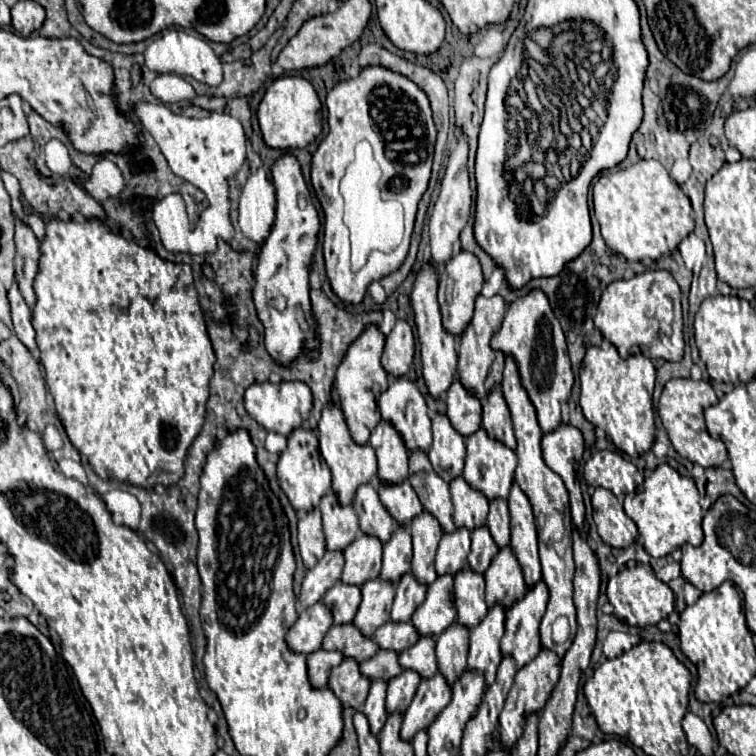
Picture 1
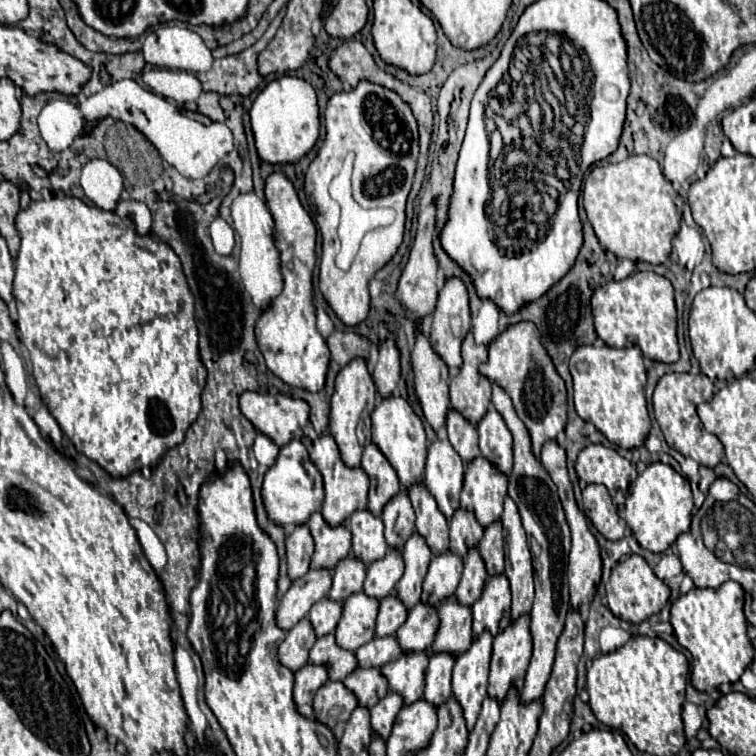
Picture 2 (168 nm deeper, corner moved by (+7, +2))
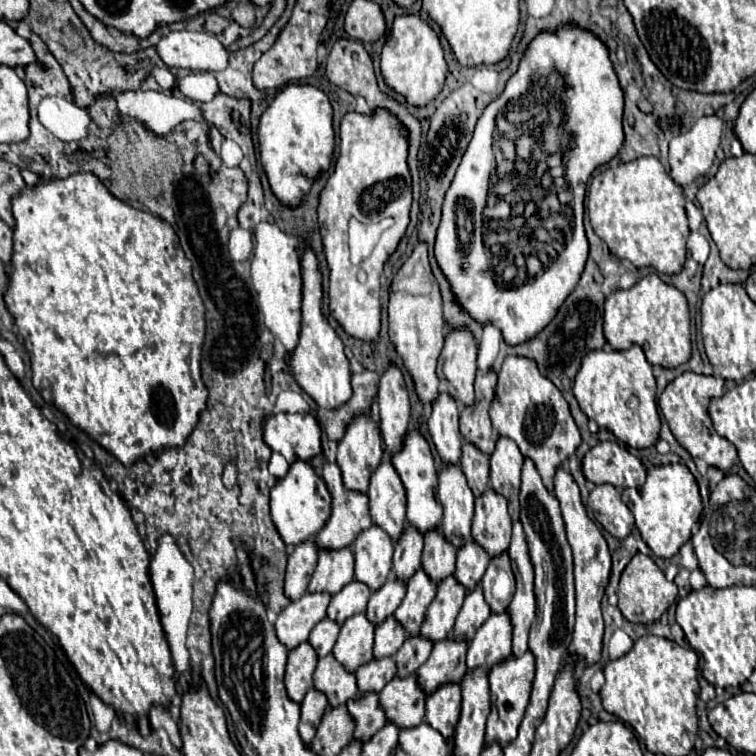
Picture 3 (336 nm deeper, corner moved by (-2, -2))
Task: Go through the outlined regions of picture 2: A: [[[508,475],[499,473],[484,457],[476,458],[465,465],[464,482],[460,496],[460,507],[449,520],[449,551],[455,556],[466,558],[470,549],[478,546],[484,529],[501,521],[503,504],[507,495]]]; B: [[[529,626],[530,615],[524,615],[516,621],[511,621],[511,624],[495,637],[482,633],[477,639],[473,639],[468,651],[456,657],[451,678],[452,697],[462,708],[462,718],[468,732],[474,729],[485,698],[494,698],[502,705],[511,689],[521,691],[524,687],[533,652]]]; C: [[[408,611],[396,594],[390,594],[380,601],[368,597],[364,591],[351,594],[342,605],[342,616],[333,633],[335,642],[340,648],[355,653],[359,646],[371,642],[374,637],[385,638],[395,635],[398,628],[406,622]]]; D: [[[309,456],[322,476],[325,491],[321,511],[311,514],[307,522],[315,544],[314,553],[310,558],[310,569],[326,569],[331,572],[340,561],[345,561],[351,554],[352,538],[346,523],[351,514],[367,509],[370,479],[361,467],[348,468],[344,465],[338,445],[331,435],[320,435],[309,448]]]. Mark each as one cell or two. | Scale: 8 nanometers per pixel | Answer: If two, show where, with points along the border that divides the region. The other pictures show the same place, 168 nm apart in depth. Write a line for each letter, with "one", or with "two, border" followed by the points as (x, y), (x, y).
A: two, border (461, 509), (469, 511), (483, 529)
B: two, border (493, 637), (488, 664), (487, 696)
C: two, border (379, 601), (377, 615), (374, 619), (375, 636)
D: two, border (321, 511), (323, 519), (331, 527), (345, 524)

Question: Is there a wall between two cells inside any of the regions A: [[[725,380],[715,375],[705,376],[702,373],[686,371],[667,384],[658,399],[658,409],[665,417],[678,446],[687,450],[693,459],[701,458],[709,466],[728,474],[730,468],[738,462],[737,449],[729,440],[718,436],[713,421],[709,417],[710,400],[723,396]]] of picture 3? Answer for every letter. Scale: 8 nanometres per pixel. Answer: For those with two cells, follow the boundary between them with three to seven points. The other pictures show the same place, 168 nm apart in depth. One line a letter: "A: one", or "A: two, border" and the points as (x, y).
A: one

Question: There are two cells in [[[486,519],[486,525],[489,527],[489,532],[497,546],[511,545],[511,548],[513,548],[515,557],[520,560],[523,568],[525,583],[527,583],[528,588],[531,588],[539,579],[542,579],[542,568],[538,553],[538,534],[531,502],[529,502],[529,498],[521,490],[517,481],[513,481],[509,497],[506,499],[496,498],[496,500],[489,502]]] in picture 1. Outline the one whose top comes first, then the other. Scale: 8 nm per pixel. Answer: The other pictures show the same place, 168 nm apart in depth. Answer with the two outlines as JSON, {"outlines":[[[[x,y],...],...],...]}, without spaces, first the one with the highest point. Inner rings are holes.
{"outlines":[[[[517,481],[511,485],[506,498],[510,513],[510,545],[515,557],[520,560],[525,583],[531,588],[542,579],[542,568],[538,553],[538,534],[535,517],[529,498]]],[[[507,499],[491,500],[486,519],[486,525],[497,546],[510,545],[510,513]]]]}

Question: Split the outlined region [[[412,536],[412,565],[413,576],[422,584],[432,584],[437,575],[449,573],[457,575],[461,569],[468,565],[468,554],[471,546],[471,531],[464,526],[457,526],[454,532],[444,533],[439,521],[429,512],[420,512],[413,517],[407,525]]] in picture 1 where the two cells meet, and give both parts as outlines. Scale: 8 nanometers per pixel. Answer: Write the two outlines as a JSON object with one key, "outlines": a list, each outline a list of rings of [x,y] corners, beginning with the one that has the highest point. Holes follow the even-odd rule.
{"outlines":[[[[426,511],[413,517],[407,527],[412,536],[413,558],[410,572],[428,587],[437,578],[435,558],[439,541],[444,534],[443,529],[437,518]]],[[[457,526],[454,532],[444,533],[435,558],[437,575],[457,575],[457,572],[468,565],[470,546],[471,531],[468,528]]]]}

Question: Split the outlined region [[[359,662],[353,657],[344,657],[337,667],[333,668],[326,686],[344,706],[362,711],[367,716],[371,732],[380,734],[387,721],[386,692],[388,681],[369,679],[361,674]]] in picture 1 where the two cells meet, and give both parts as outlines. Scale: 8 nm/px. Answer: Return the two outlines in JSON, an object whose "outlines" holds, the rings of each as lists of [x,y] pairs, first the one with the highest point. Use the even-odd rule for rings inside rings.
{"outlines":[[[[344,657],[343,661],[332,669],[326,685],[341,700],[341,704],[356,711],[362,711],[372,682],[368,676],[361,674],[359,664],[353,657]]],[[[373,679],[370,685],[369,694],[362,707],[362,712],[367,716],[373,734],[380,734],[388,718],[386,710],[387,688],[388,681]]]]}

